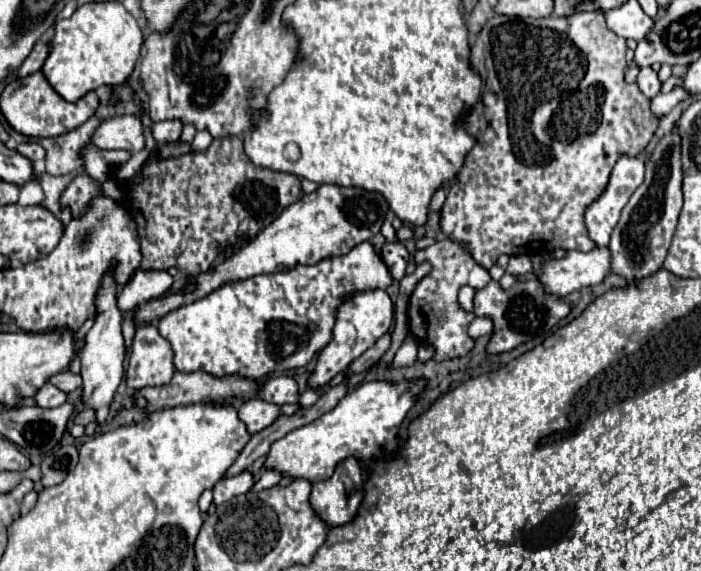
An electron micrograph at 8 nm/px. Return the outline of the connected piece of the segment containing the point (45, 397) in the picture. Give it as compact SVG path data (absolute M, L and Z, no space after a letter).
M45 383L39 389L35 401L37 401L39 407L59 407L59 405L63 405L67 401L67 393L57 389L53 383Z

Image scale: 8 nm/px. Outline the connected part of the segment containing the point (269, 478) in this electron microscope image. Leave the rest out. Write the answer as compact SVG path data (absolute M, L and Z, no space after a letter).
M265 471L265 473L255 481L255 485L251 487L251 491L263 491L263 489L269 489L269 487L277 485L281 479L283 479L281 473L277 473L277 471Z

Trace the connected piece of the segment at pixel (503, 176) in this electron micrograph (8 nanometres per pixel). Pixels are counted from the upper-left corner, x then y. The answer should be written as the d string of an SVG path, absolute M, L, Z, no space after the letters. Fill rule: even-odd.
M579 11L571 17L547 17L547 19L521 19L521 17L505 17L505 15L495 15L493 19L489 19L485 23L485 27L481 29L479 37L485 39L487 49L485 49L485 67L487 67L487 79L483 85L483 93L481 93L481 103L483 103L483 117L487 121L485 133L481 133L477 145L467 153L467 159L459 171L459 175L455 177L455 183L449 187L447 191L447 199L439 211L439 227L441 231L447 235L447 239L451 239L453 243L461 243L471 257L483 265L485 269L493 267L499 255L531 255L531 253L547 253L553 249L581 249L581 251L591 251L595 247L595 243L589 239L587 229L585 229L585 221L583 221L583 211L589 203L593 203L605 189L611 169L615 165L615 161L621 155L639 155L651 135L657 129L657 119L651 115L649 111L649 99L639 91L639 87L635 83L627 85L625 83L625 39L615 35L607 23L603 13L597 11ZM557 91L557 97L549 97L547 93Z

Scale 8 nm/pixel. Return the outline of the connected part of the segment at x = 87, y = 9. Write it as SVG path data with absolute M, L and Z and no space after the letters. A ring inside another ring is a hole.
M85 3L69 19L55 23L55 35L49 41L49 55L43 63L43 75L51 87L65 99L75 103L87 91L101 85L119 85L133 73L141 55L143 33L137 19L119 3Z

